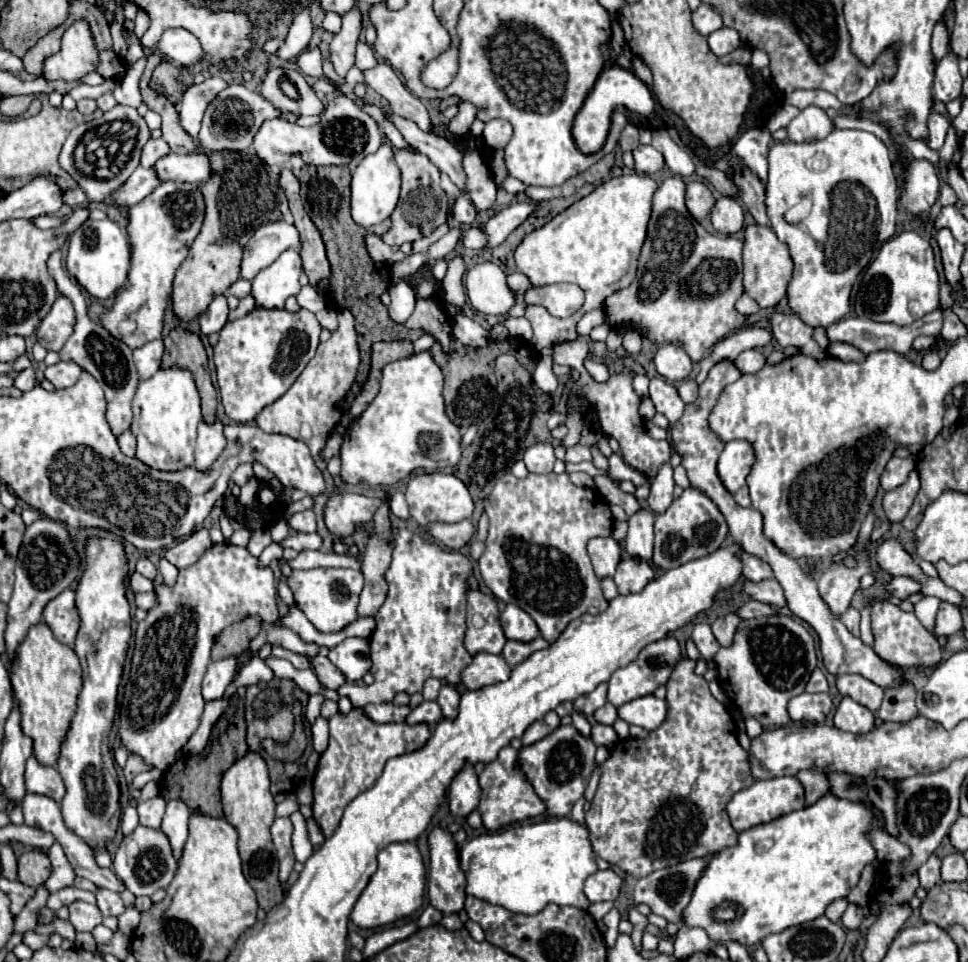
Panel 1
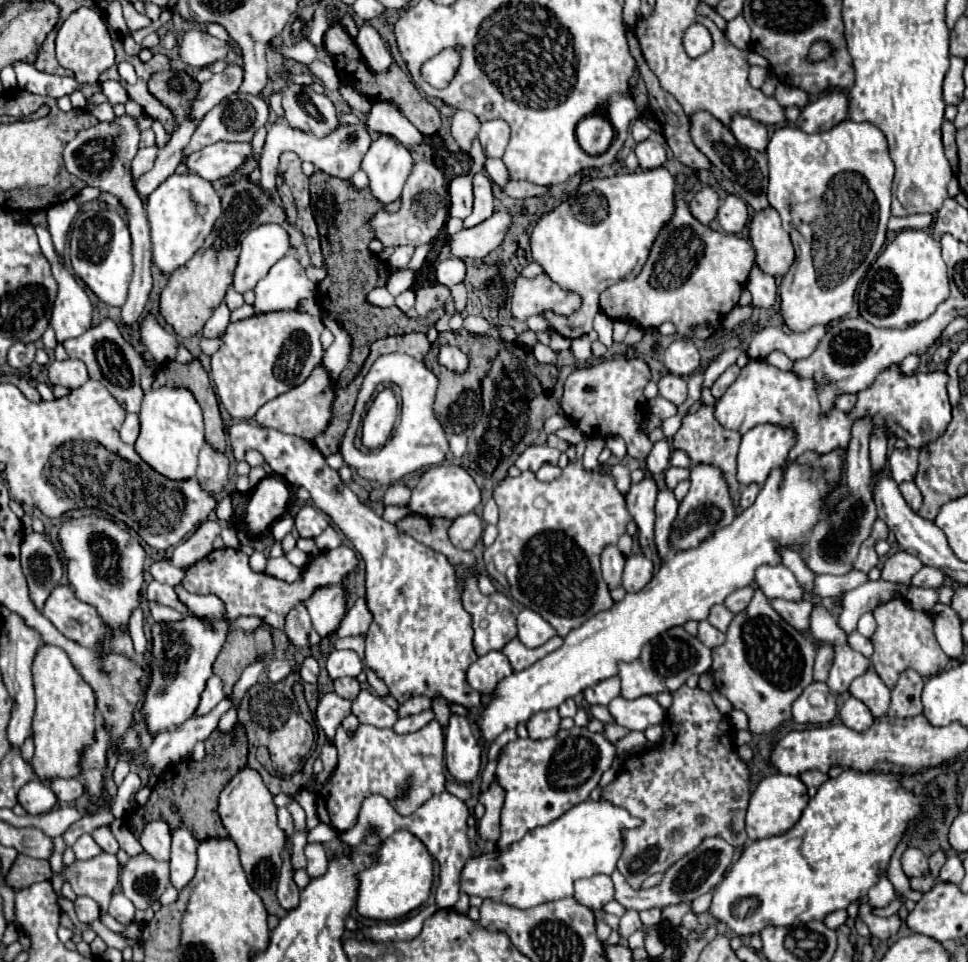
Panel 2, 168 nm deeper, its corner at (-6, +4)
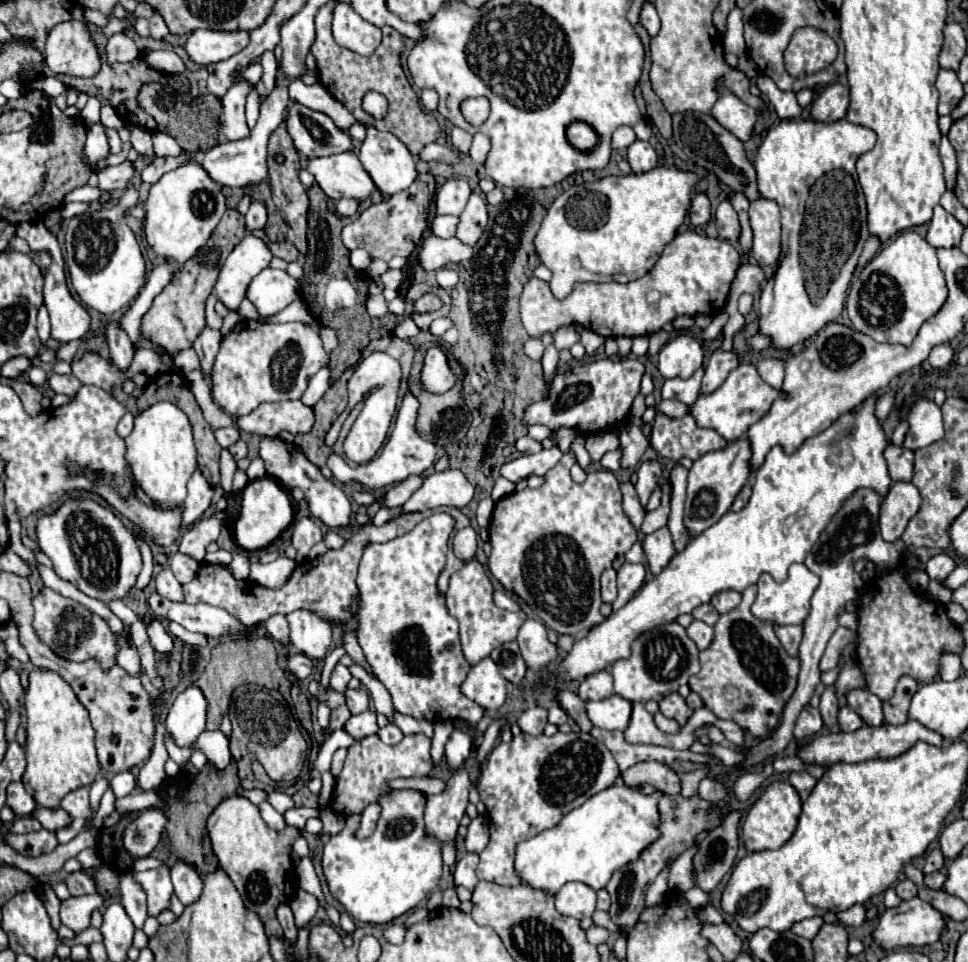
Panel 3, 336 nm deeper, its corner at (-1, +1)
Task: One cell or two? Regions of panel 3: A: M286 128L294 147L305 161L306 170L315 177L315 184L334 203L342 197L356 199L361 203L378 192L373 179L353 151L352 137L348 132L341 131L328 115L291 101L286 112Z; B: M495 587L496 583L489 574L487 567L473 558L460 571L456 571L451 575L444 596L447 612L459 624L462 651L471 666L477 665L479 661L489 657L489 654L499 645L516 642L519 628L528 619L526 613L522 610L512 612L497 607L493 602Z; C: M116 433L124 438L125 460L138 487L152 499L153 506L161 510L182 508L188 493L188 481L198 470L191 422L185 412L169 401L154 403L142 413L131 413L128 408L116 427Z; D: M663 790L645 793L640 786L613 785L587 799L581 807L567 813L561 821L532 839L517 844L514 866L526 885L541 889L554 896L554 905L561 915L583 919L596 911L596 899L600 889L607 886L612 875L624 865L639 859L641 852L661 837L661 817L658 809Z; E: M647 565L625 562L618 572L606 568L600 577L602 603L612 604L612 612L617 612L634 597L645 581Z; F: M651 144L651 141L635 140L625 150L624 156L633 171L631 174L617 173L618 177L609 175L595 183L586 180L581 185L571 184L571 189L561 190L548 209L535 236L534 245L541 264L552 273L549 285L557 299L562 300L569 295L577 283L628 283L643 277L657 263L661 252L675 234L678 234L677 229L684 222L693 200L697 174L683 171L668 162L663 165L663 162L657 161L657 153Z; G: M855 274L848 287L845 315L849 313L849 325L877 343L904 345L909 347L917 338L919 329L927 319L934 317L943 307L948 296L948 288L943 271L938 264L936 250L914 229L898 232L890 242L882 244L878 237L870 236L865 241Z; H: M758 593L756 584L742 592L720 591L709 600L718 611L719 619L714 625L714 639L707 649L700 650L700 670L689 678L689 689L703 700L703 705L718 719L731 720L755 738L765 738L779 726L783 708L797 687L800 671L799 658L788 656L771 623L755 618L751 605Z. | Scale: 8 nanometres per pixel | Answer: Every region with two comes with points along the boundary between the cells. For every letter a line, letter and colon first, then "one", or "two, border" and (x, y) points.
A: two, border (352, 151), (347, 150), (305, 161)
B: one
C: two, border (135, 413), (132, 429), (129, 434), (123, 437)
D: two, border (595, 892), (584, 882), (569, 881), (565, 882), (552, 894)
E: two, border (617, 572), (617, 593), (612, 604)
F: two, border (659, 162), (649, 170), (632, 173)
G: two, border (883, 245), (869, 260), (855, 273)
H: two, border (741, 592), (740, 601), (730, 610), (720, 614)

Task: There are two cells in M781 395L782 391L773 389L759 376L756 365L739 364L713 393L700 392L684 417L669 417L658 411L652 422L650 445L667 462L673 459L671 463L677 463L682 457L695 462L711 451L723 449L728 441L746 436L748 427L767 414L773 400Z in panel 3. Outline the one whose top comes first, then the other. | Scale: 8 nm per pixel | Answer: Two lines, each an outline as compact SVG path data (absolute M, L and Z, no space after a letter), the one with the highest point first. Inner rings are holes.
M739 364L713 393L700 392L697 400L689 405L689 414L695 419L697 426L714 429L727 442L735 441L746 436L748 427L767 414L773 400L781 395L782 391L773 389L759 376L756 365Z
M658 411L652 422L650 445L665 461L673 459L671 463L677 463L682 457L695 462L711 451L723 449L727 441L714 429L697 426L691 414L674 418Z

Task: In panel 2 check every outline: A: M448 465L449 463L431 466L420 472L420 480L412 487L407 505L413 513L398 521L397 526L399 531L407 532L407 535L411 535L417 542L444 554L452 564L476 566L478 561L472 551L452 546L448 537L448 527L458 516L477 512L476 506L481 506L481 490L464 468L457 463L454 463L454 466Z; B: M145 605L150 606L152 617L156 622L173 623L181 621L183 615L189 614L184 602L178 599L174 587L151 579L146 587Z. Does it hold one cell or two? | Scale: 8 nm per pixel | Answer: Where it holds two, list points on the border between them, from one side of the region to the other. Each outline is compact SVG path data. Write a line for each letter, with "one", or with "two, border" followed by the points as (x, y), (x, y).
A: two, border (413, 513), (426, 517), (441, 517), (452, 520)
B: two, border (146, 601), (159, 601), (174, 607), (182, 615)

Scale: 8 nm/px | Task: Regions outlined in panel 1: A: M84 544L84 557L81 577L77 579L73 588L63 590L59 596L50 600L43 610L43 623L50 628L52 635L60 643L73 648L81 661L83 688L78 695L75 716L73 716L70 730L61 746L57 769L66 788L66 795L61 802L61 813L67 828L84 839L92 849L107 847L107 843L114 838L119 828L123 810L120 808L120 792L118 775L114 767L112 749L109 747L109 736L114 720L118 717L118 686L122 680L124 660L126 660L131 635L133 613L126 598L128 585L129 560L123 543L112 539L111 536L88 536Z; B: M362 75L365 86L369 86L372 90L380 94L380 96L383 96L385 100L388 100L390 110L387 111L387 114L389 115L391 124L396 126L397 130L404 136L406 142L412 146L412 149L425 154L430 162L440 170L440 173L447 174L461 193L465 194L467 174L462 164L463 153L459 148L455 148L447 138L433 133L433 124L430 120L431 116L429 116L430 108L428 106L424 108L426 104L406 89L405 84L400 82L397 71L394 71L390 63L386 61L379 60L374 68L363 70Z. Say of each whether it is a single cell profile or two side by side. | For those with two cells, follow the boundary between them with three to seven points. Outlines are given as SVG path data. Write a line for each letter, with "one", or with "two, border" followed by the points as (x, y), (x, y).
A: two, border (73, 587), (75, 608), (80, 618), (73, 647)
B: two, border (390, 109), (401, 118), (409, 119), (422, 130), (432, 132)

